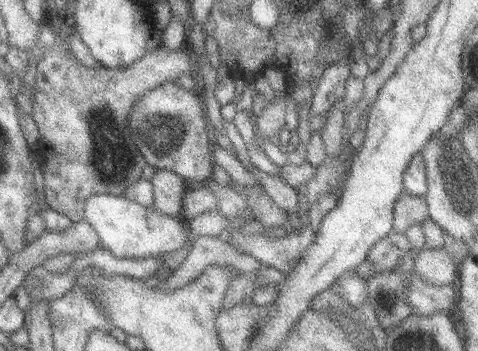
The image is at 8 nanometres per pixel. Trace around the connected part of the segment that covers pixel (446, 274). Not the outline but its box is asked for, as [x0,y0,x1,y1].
[412,248,458,286]

